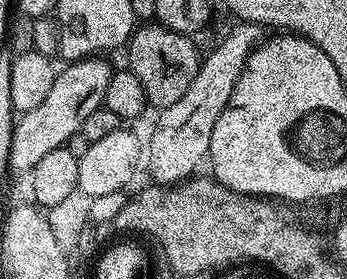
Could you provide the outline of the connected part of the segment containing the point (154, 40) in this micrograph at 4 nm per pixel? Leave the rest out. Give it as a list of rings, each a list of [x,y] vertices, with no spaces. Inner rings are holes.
[[[151,21],[146,25],[136,26],[126,44],[126,66],[141,81],[141,89],[145,89],[145,97],[152,108],[162,109],[173,105],[193,85],[193,77],[197,77],[197,69],[201,62],[201,51],[195,48],[196,40],[189,35],[182,35],[173,29]]]

